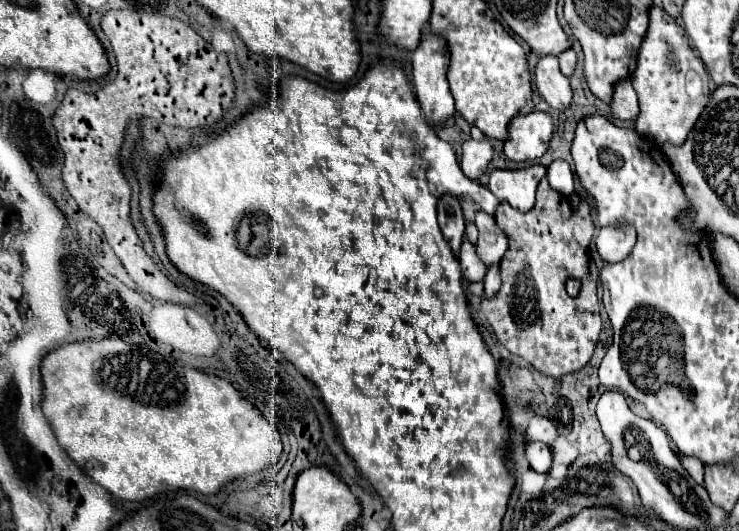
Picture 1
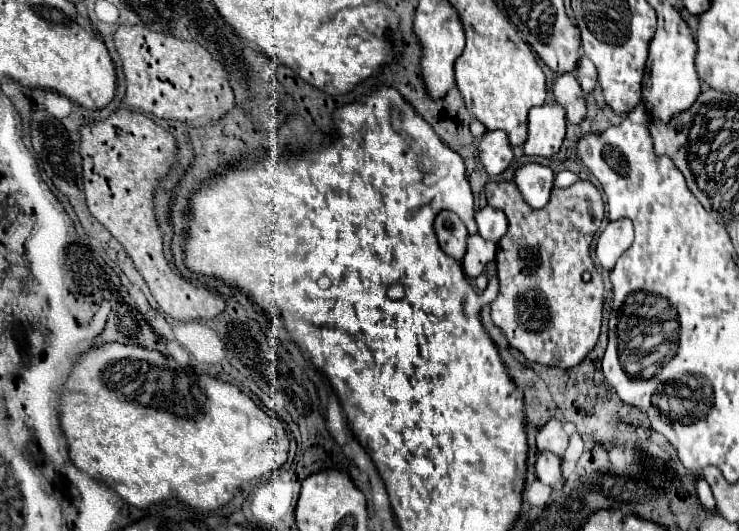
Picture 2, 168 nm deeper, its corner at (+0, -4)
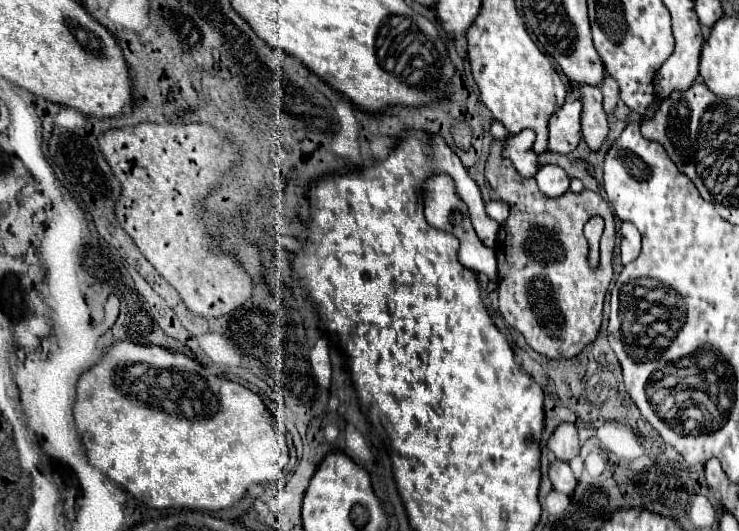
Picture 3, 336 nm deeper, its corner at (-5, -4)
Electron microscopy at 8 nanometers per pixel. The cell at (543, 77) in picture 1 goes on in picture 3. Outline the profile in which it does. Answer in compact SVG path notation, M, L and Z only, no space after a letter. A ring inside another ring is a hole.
M582 87L582 137L592 151L598 151L608 135L606 111L602 109L602 91L598 87Z

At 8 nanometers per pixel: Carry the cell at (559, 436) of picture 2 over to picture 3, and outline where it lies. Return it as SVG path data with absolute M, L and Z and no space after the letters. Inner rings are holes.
M562 423L554 435L548 441L548 449L556 455L560 461L570 461L580 453L580 443L578 443L578 433L574 423Z

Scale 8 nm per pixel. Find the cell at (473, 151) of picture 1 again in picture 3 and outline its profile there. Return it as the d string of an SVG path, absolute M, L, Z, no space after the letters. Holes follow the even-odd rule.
M526 129L518 135L512 135L506 139L504 143L504 157L510 157L514 167L520 171L520 175L524 177L534 177L538 171L538 155L534 153L532 145L534 145L534 131Z

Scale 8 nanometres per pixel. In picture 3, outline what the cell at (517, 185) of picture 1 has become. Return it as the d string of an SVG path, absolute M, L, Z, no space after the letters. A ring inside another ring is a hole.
M542 165L536 173L536 181L540 191L548 197L560 197L562 193L568 191L570 185L570 177L558 165Z

